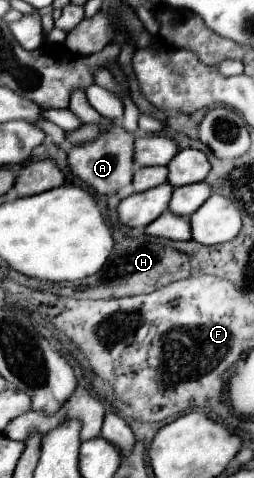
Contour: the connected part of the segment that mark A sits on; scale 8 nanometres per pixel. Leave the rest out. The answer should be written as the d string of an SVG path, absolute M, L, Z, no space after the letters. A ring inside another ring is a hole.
M110 126L110 130L102 134L98 140L82 146L72 146L67 160L70 172L78 180L88 184L96 194L106 196L110 192L118 192L122 186L132 182L134 174L132 152L134 152L134 134L126 132L122 126Z

